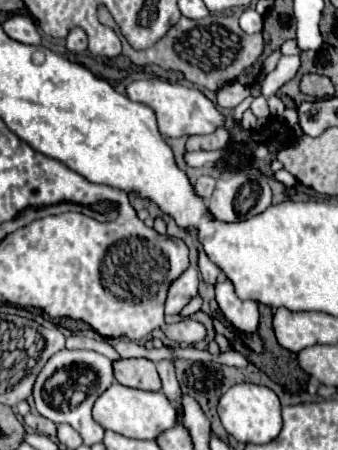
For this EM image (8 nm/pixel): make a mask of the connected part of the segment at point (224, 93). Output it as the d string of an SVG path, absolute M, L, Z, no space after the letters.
M230 82L226 86L222 86L216 94L216 104L220 108L226 108L226 110L232 110L236 108L244 98L250 96L250 88L242 86L240 82Z

